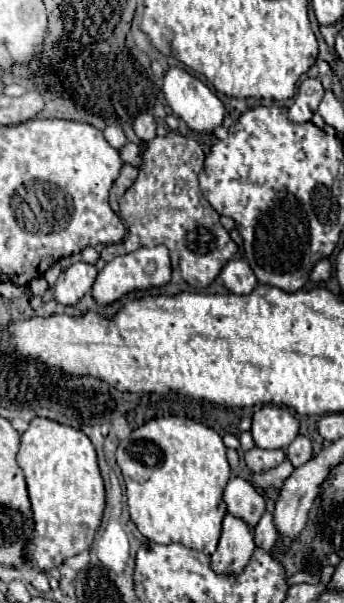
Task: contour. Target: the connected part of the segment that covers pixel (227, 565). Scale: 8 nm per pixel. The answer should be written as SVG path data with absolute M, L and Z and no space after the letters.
M225 515L219 545L211 555L211 569L221 575L239 575L247 567L253 551L253 533L247 523L233 515Z

